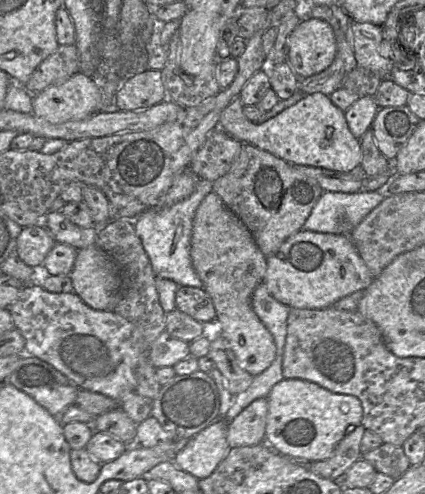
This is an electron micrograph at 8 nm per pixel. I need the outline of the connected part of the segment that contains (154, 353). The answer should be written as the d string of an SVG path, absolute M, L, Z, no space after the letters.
M166 331L157 337L148 350L148 359L154 368L173 367L188 356L189 343L173 338Z

